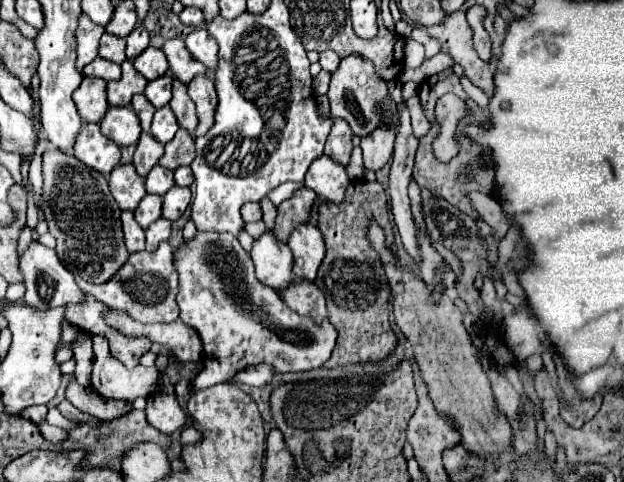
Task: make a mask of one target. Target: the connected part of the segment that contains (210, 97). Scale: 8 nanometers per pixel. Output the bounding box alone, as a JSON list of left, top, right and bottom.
[188,76,216,136]

